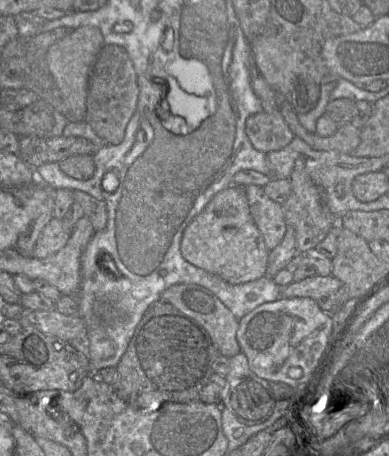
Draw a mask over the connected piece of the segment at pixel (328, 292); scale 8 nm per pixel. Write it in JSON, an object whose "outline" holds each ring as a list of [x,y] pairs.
{"outline":[[[318,274],[281,288],[281,298],[311,298],[327,314],[333,315],[350,299],[343,282],[332,275]]]}

